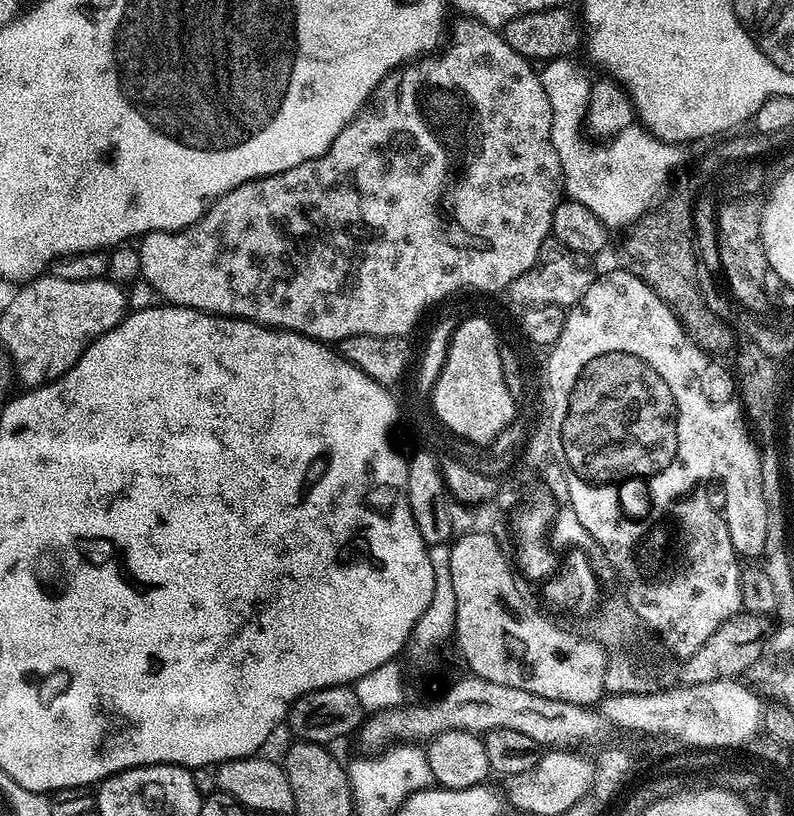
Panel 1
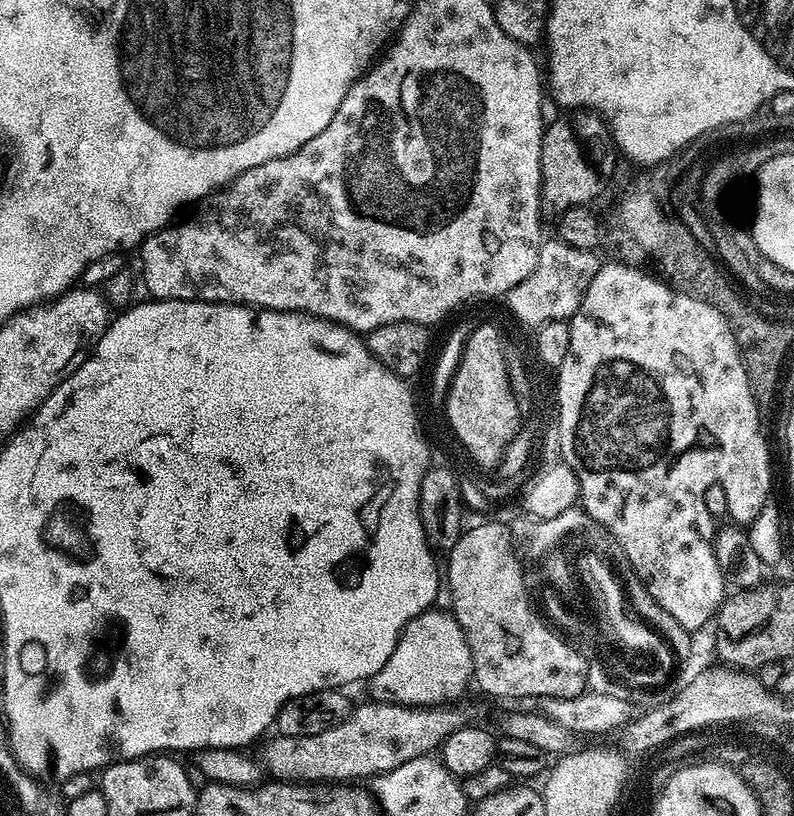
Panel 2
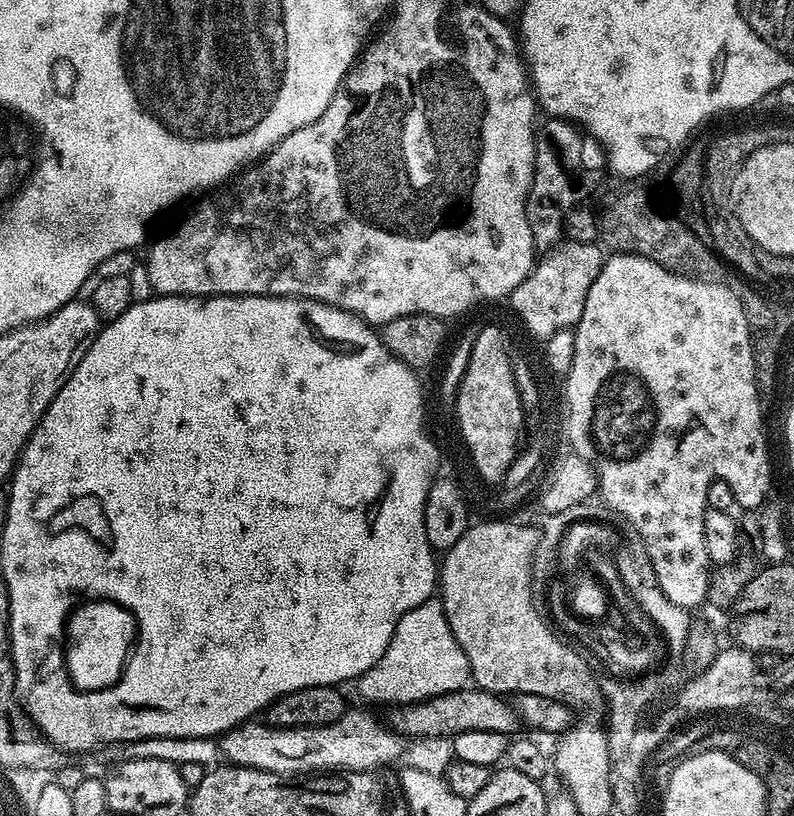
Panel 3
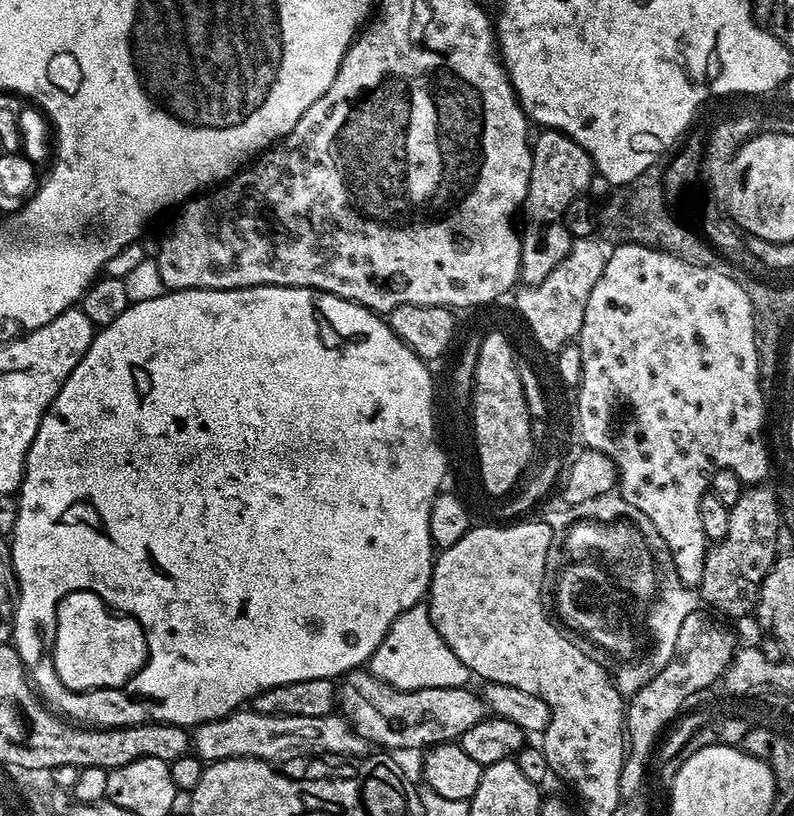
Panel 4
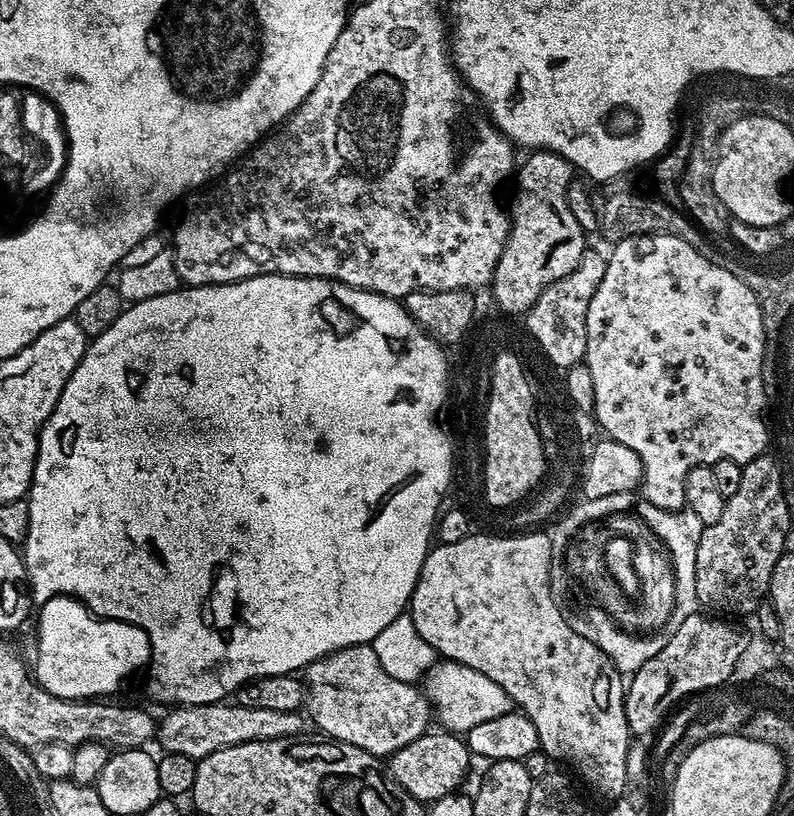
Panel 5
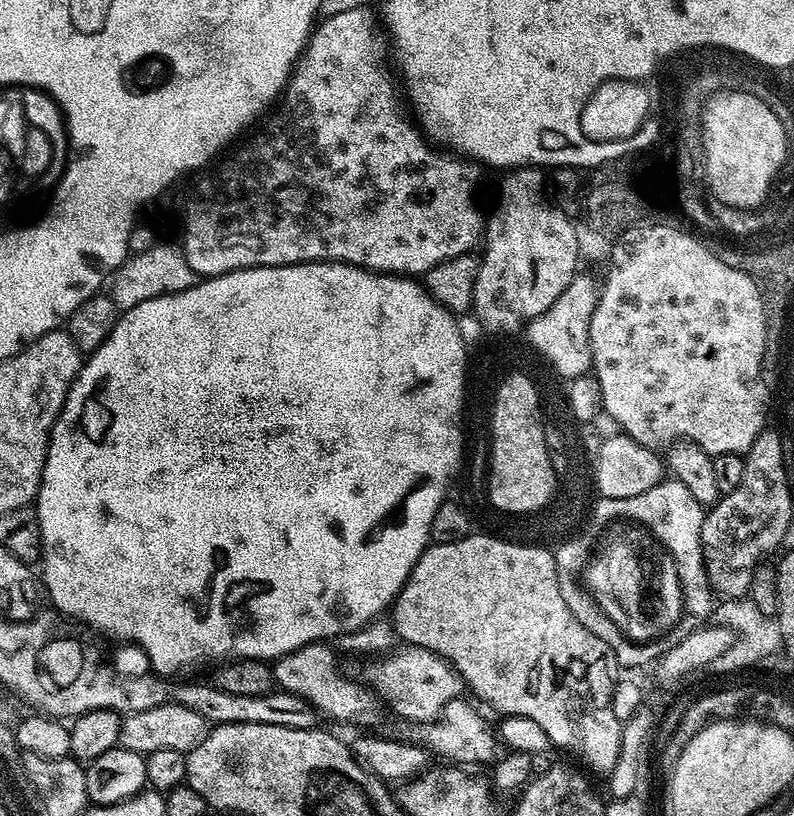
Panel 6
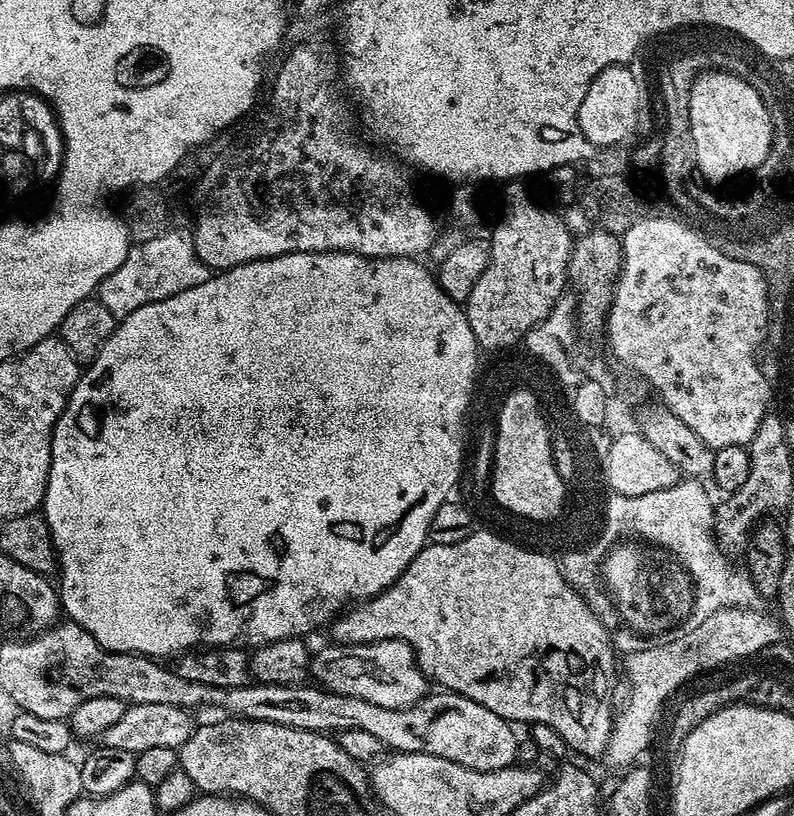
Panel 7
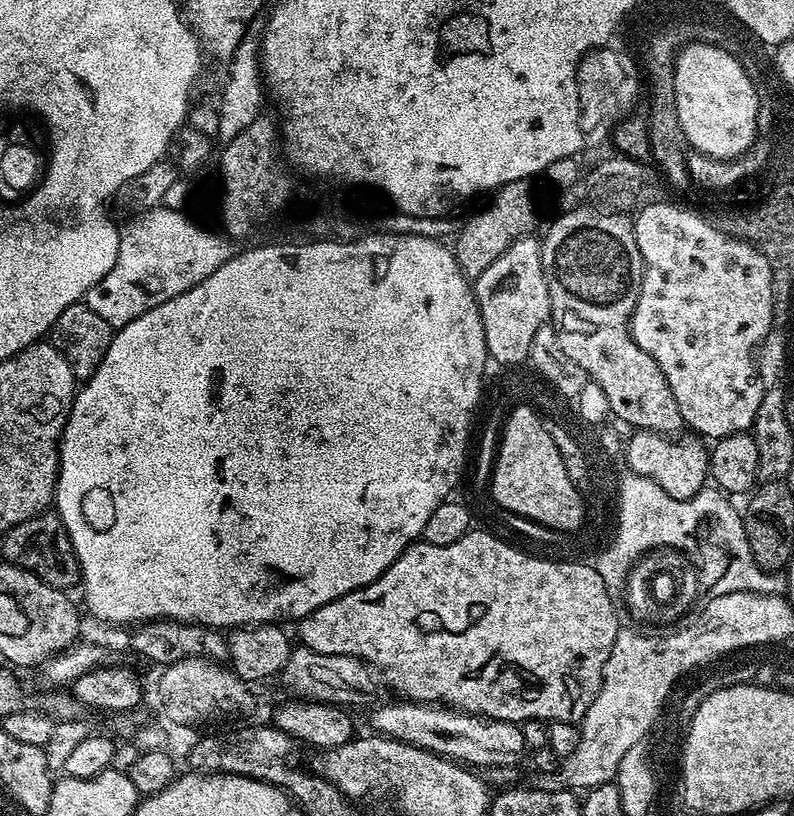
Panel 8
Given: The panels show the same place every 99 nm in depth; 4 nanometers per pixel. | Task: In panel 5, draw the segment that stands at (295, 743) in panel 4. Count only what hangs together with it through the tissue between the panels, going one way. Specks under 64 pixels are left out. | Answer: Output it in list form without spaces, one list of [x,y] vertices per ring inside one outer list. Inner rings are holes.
[[[235,702],[218,704],[186,704],[173,707],[158,724],[158,741],[164,752],[186,754],[191,760],[206,758],[214,750],[226,746],[238,746],[242,742],[273,740],[274,738],[296,738],[304,728],[305,717],[300,712],[282,710],[258,710]]]

